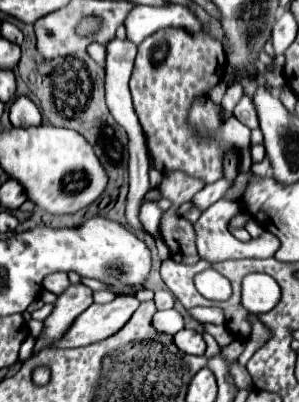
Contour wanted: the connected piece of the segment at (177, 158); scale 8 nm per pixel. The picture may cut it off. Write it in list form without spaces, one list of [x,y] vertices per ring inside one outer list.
[[[162,28],[138,46],[130,92],[138,120],[148,134],[148,148],[160,172],[182,170],[188,176],[196,176],[212,184],[222,178],[222,152],[230,146],[244,148],[250,144],[250,128],[234,116],[224,122],[220,132],[212,138],[194,136],[186,120],[192,100],[204,96],[206,90],[220,82],[224,74],[224,60],[226,56],[220,42],[210,40],[206,32],[192,34],[182,28]]]

